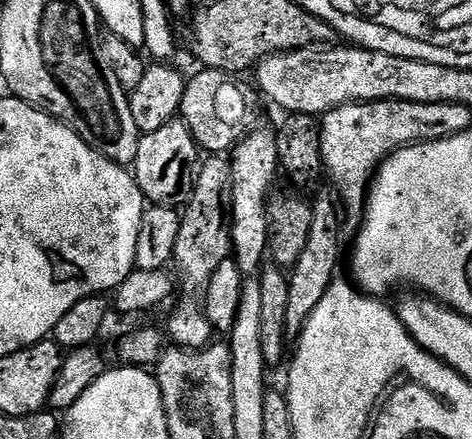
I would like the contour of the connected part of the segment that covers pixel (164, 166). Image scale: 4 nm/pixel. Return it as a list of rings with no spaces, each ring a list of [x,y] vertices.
[[[175,119],[164,123],[164,127],[159,127],[157,131],[142,134],[132,172],[143,198],[150,205],[182,207],[194,194],[194,182],[198,180],[199,168],[200,150],[196,139],[182,119]]]

